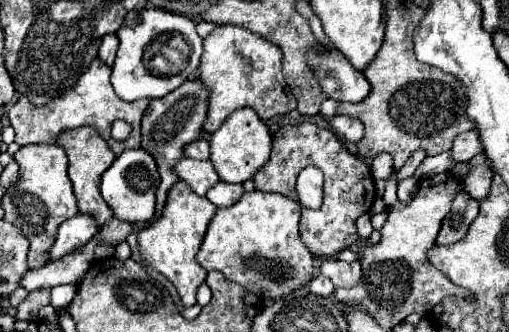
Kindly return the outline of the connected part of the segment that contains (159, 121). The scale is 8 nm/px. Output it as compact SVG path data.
M190 80L180 86L180 90L174 90L172 94L158 98L156 102L148 104L148 110L142 118L142 148L152 154L152 158L158 164L160 172L160 186L158 186L158 198L156 198L156 218L160 218L160 212L164 210L166 194L176 184L176 174L174 166L182 154L182 146L188 142L194 142L202 130L202 124L206 120L206 110L208 110L208 90L200 80Z

